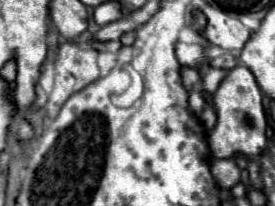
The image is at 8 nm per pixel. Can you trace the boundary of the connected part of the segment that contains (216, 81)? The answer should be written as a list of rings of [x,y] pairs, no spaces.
[[[210,68],[210,70],[206,72],[204,80],[202,80],[204,90],[206,90],[206,92],[210,92],[210,94],[214,94],[214,92],[218,90],[220,82],[224,80],[224,76],[226,76],[226,70],[222,70],[222,68]]]

